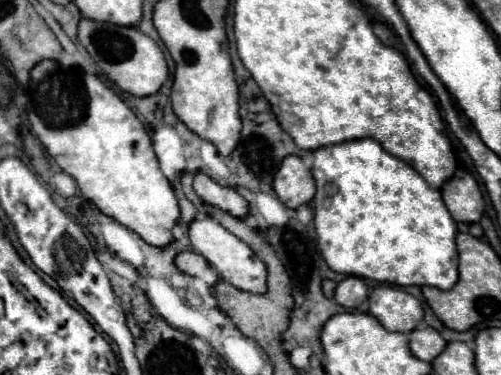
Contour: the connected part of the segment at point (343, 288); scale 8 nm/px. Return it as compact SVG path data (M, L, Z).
M348 276L342 282L338 282L336 292L334 292L334 300L342 304L344 308L356 308L366 298L368 298L368 288L364 280L356 276Z

